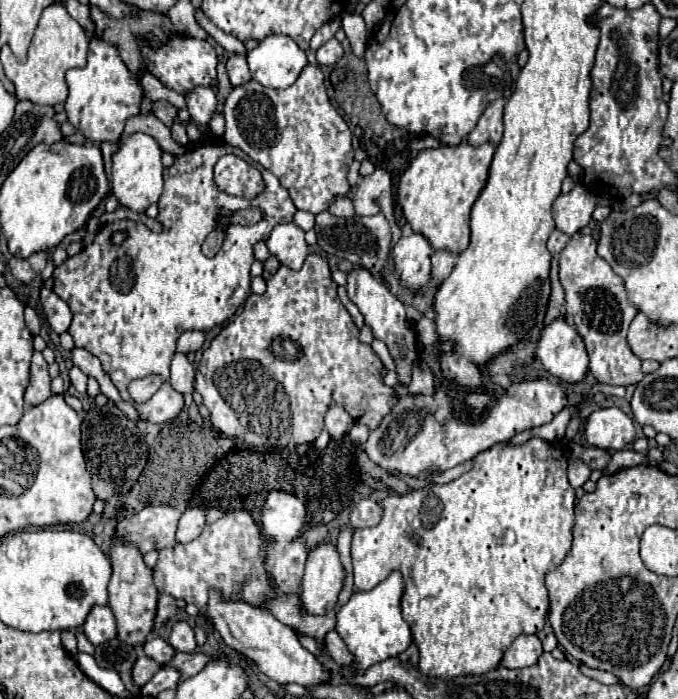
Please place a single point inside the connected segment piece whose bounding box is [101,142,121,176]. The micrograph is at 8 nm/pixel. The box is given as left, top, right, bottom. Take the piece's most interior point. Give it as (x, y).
(109, 149)

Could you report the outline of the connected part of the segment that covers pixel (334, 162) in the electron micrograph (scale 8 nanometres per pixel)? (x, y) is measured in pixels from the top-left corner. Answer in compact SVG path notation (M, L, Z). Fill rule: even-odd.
M307 64L299 78L285 90L261 86L257 80L233 88L225 102L225 142L241 148L253 162L273 172L287 188L299 210L319 214L337 196L349 192L347 170L353 162L351 130L345 118L331 106L323 72Z

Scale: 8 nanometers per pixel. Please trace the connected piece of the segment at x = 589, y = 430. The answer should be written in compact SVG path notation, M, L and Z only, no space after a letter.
M601 408L585 420L585 440L597 448L623 450L635 440L633 420L619 408Z

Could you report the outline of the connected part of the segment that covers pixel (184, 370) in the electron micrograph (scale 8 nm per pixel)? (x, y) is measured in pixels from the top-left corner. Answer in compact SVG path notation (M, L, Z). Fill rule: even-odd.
M175 354L173 356L173 366L171 366L171 386L175 390L179 390L181 394L191 392L193 400L197 406L203 403L201 395L193 388L193 378L195 378L195 370L191 366L191 362L187 360L185 354Z

